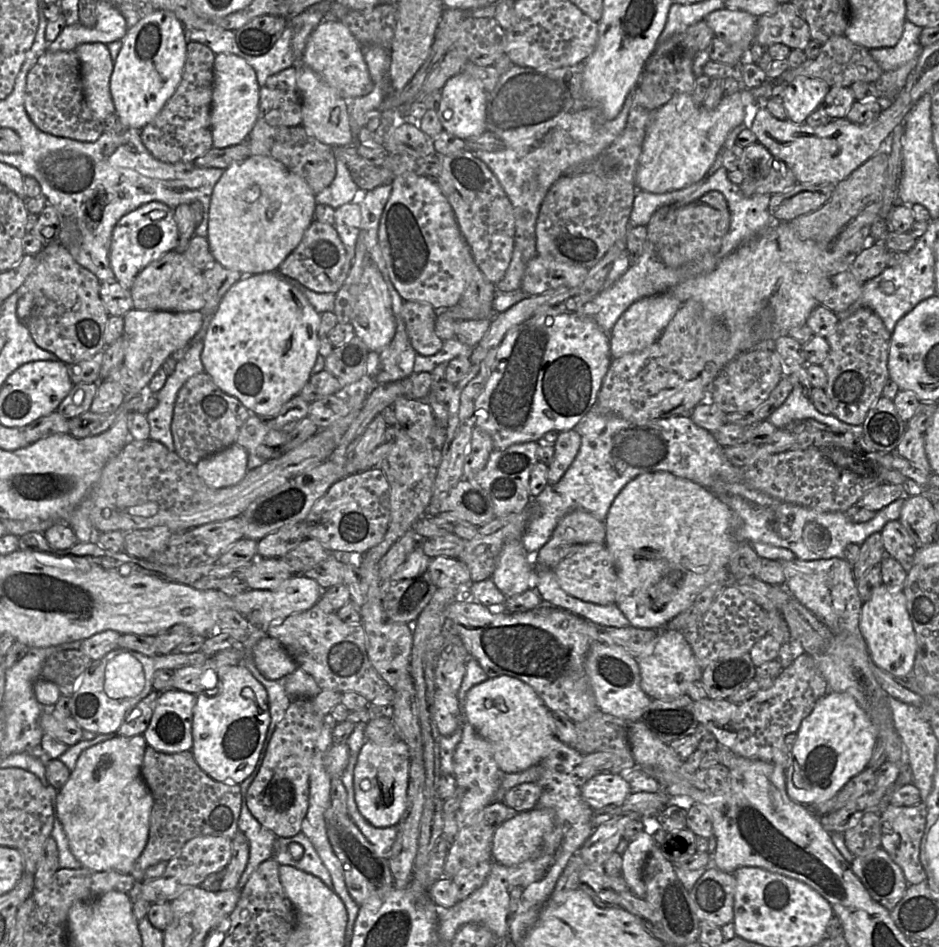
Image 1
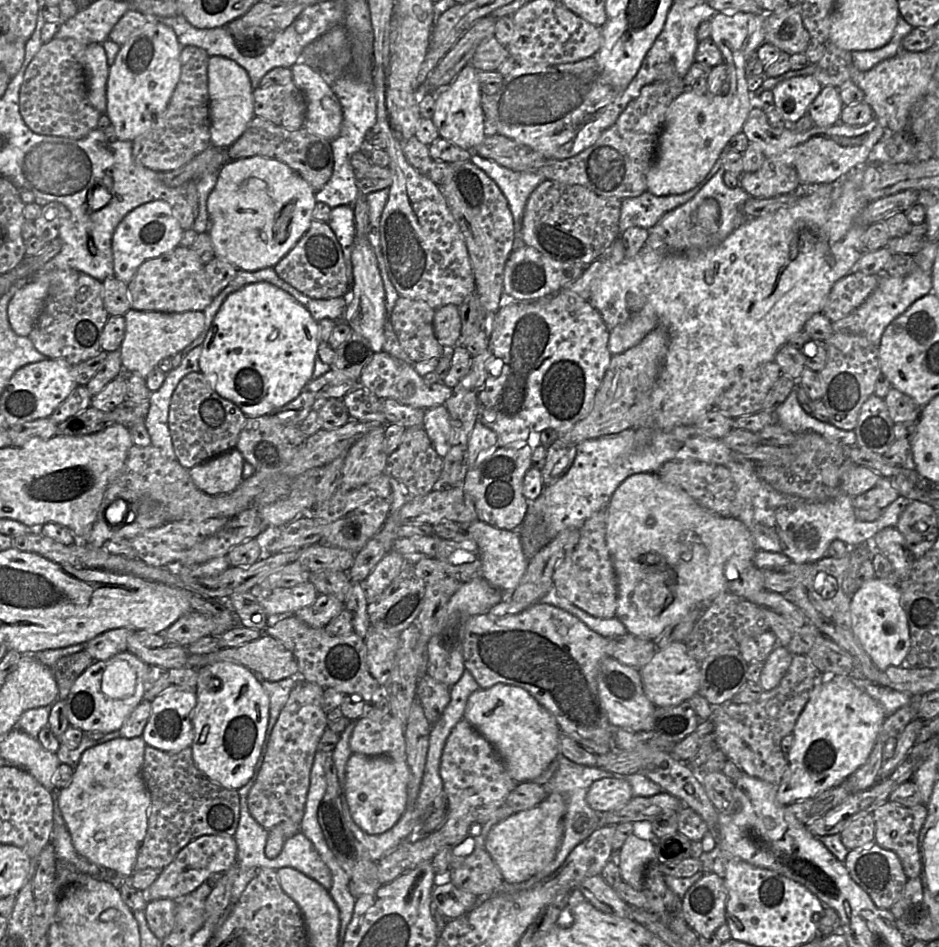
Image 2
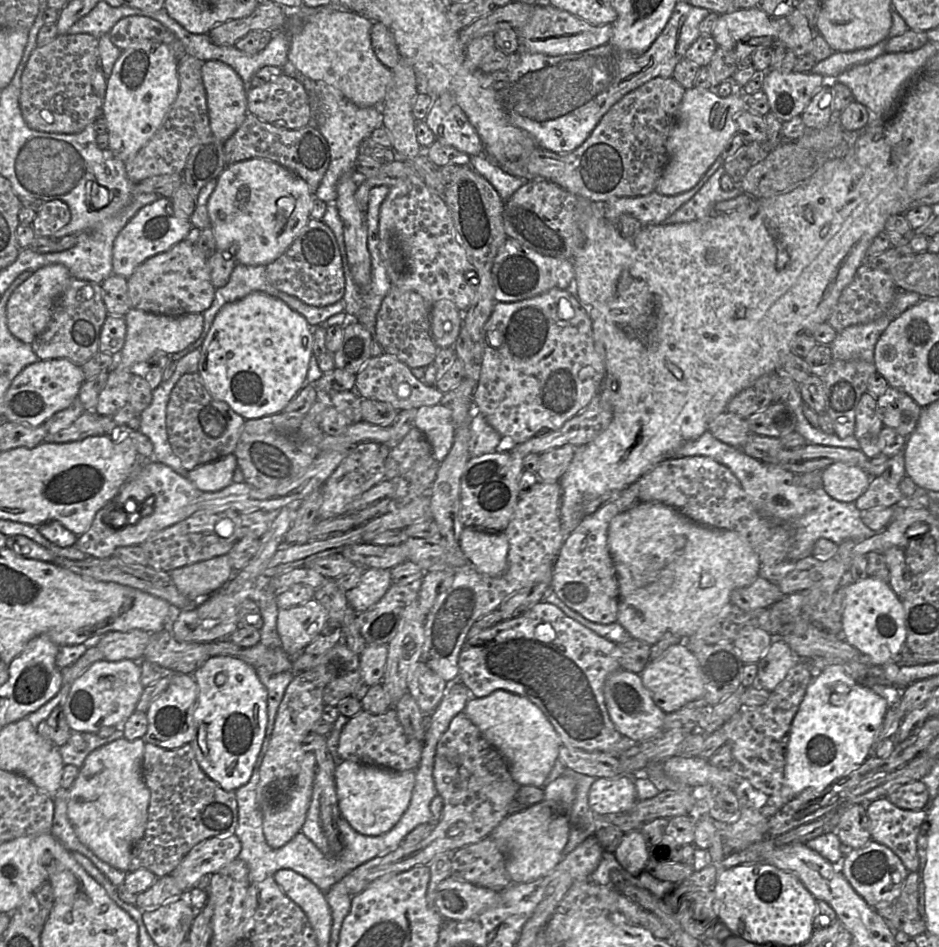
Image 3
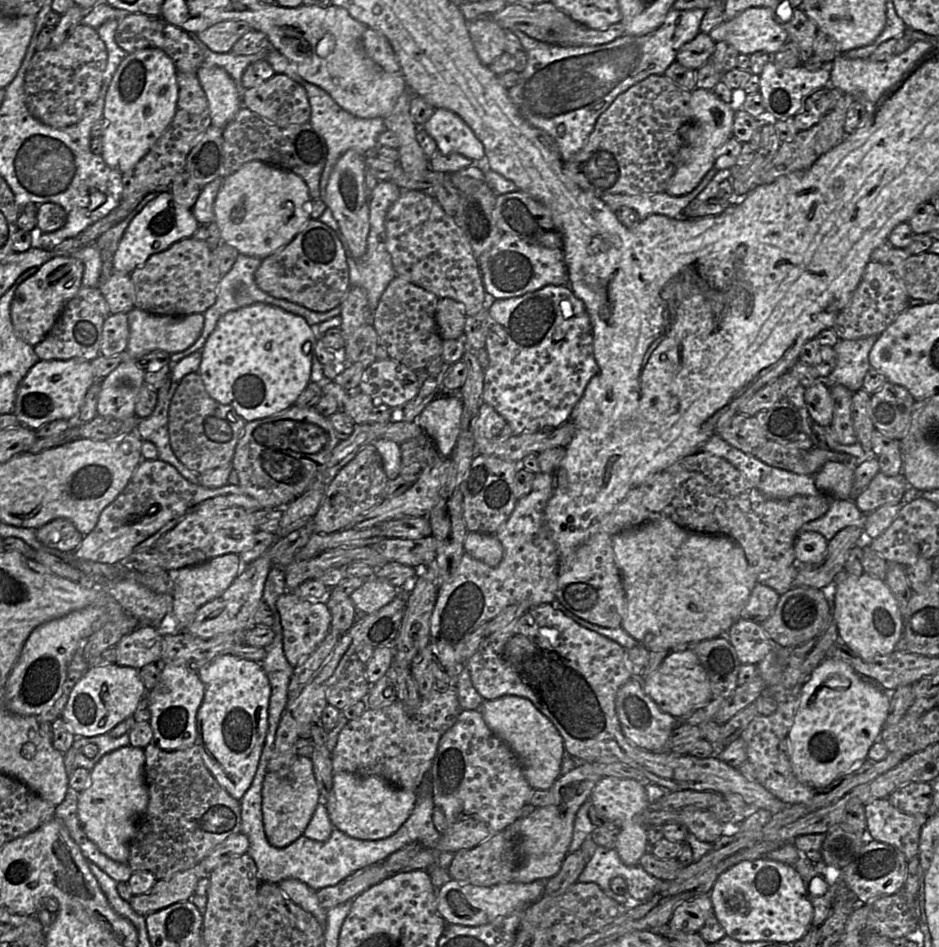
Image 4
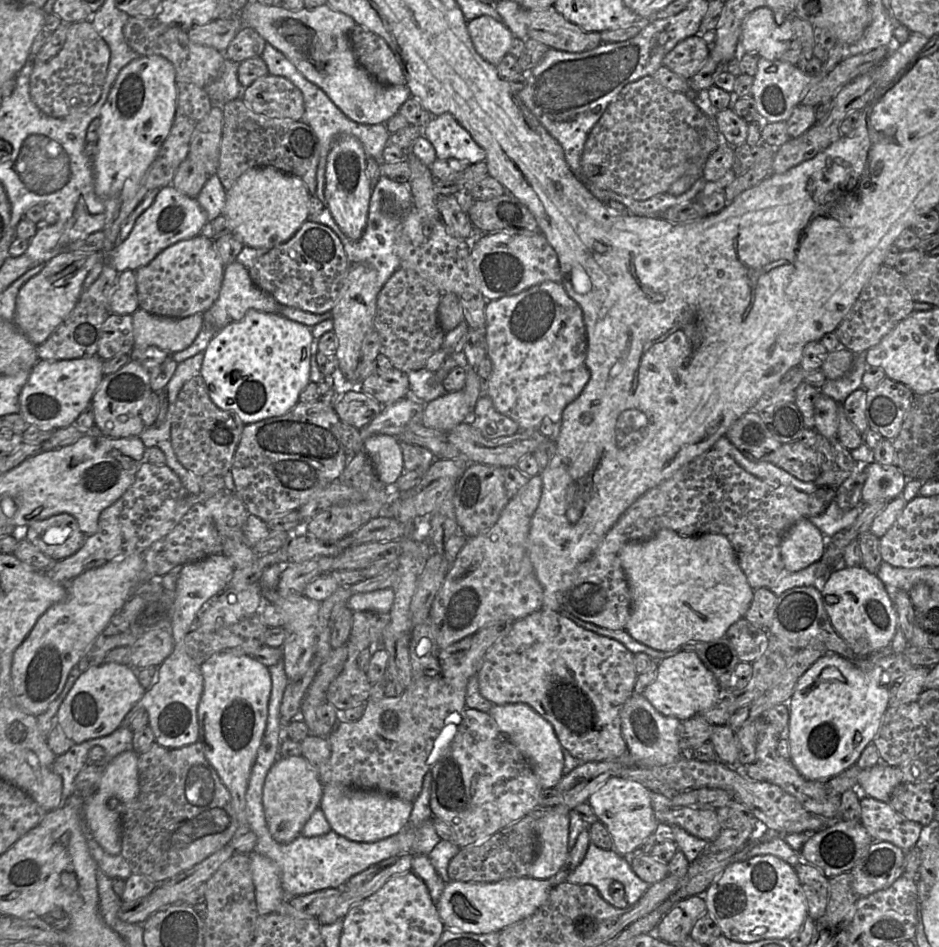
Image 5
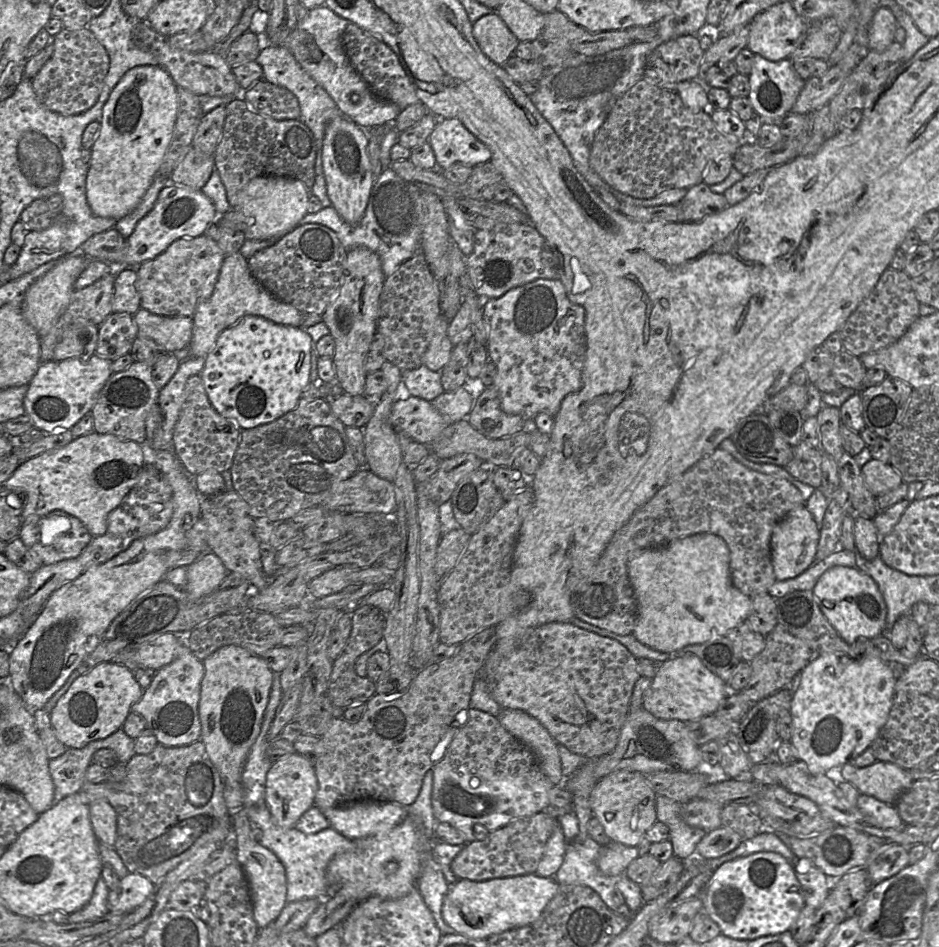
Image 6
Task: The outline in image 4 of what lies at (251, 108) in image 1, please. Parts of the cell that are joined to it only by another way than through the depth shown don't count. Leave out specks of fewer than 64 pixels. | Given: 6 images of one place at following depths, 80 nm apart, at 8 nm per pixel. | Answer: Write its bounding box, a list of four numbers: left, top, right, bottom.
[197,66,243,129]

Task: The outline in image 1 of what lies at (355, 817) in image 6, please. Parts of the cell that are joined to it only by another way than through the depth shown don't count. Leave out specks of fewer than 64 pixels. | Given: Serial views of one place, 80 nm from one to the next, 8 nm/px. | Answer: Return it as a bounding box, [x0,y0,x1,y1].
[354,739,410,827]

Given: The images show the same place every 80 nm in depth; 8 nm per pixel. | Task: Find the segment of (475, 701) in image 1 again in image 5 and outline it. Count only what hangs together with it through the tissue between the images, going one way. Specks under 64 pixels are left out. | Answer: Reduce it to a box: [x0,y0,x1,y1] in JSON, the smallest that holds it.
[489,704,563,790]

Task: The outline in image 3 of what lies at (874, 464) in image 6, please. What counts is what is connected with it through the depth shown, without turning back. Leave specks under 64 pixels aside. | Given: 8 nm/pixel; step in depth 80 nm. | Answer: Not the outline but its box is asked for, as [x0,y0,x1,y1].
[854,474,905,511]

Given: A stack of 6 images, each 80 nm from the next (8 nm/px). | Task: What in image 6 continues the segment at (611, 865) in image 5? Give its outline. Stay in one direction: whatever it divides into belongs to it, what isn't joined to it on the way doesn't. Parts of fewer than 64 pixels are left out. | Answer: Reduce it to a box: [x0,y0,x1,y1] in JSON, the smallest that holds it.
[553,836,644,918]

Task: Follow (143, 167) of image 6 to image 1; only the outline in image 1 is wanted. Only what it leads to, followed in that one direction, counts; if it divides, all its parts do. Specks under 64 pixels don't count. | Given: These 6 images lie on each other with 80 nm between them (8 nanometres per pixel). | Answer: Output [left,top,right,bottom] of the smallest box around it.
[110,10,188,130]

